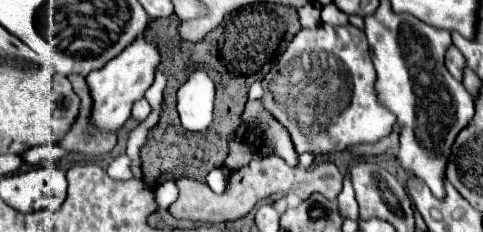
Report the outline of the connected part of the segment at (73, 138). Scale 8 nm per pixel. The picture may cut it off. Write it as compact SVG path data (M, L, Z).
M71 75L69 77L73 89L77 91L81 99L81 111L73 123L73 127L59 139L59 147L71 153L83 153L83 155L105 155L115 147L115 135L97 133L93 125L89 125L89 89L85 83L85 77Z

